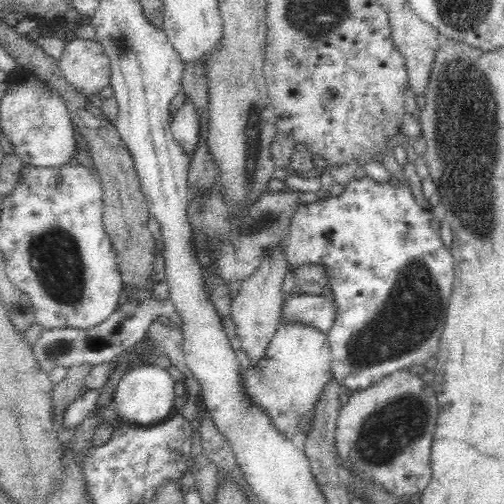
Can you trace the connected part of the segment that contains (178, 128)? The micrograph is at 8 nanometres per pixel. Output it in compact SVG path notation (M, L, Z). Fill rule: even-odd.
M186 98L184 105L175 112L171 122L172 136L184 149L184 153L188 155L188 158L191 158L193 150L196 150L200 132L199 111L196 110L194 103Z

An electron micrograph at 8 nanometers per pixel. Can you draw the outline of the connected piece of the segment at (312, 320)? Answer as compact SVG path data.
M299 293L286 296L281 309L281 320L288 323L302 323L327 333L336 320L336 303L332 296L324 297Z

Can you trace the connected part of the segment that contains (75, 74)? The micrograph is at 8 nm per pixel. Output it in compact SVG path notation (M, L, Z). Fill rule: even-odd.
M75 37L72 41L66 41L59 66L65 79L84 94L100 93L111 79L108 56L94 39Z

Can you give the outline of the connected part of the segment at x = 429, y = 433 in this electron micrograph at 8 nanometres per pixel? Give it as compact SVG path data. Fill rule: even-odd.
M404 368L388 374L365 390L351 392L348 401L341 406L335 428L335 447L339 464L355 476L373 480L385 492L396 497L422 492L432 478L429 458L440 411L432 384L425 383L421 376L413 373L411 369Z

